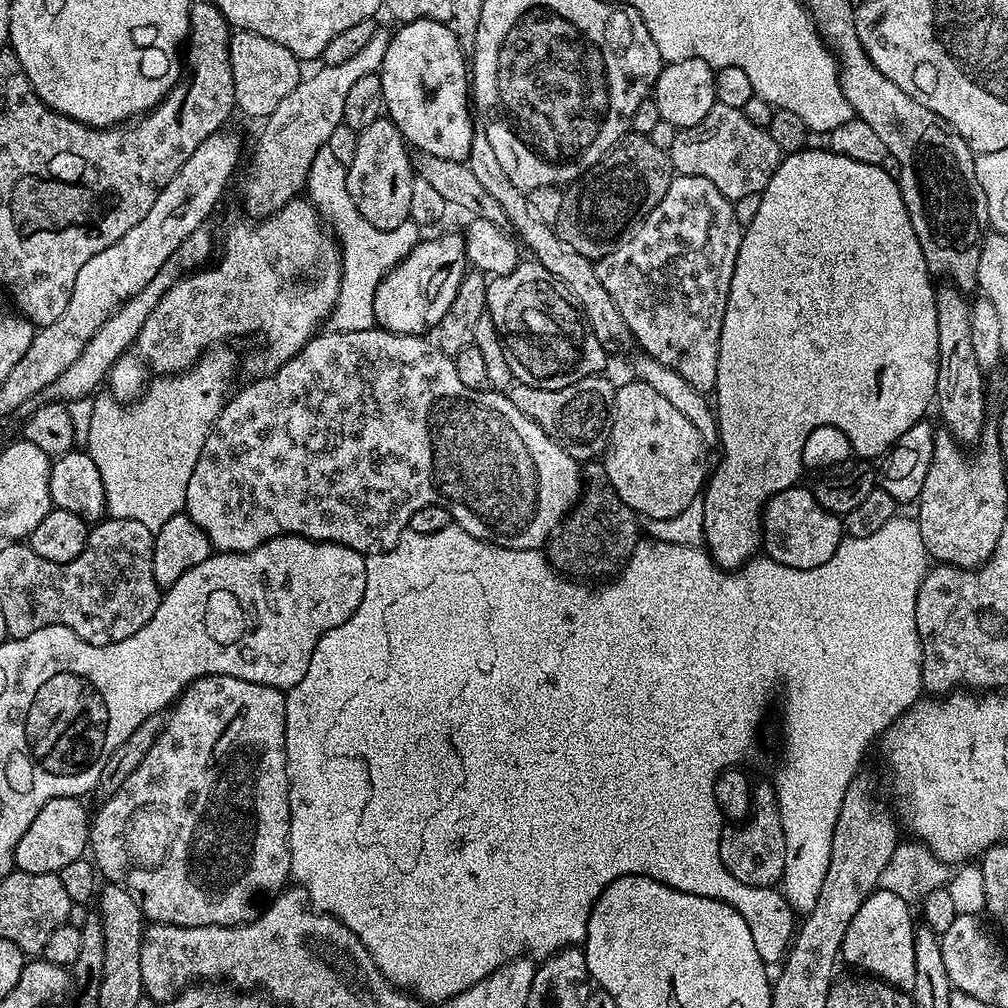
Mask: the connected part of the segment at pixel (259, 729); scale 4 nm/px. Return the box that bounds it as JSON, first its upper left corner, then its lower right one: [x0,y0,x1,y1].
[90,676,292,928]

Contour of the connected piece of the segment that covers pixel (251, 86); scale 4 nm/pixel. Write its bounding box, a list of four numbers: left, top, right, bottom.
[230,30,302,118]

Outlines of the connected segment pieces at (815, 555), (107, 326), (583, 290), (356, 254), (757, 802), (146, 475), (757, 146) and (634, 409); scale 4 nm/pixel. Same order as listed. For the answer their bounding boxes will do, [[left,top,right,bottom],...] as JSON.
[[762,487,845,570],[43,266,174,402],[466,126,628,346],[306,166,422,332],[720,783,786,890],[86,346,235,534],[670,104,782,201],[602,378,710,520]]

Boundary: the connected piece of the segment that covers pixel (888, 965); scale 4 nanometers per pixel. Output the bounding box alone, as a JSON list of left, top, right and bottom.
[840,888,916,990]

